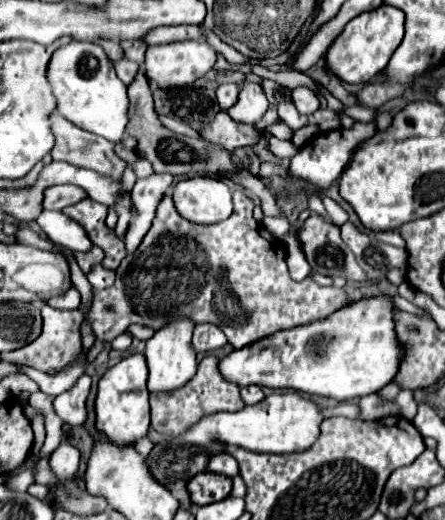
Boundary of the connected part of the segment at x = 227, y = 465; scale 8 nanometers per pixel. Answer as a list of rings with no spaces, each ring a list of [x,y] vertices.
[[[218,453],[218,455],[214,455],[214,459],[210,459],[208,471],[220,473],[220,475],[226,475],[226,477],[234,477],[234,475],[238,475],[238,463],[232,455]]]

